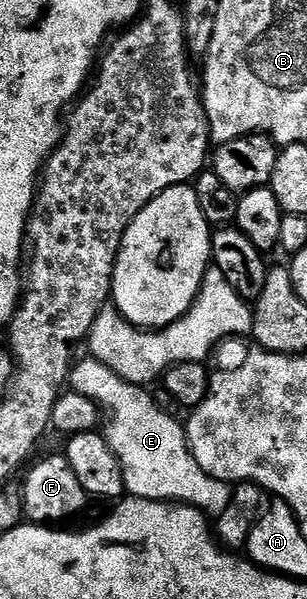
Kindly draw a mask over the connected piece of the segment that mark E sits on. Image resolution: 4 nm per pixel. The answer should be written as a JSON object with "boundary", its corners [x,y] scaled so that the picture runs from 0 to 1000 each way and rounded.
{"boundary":[[[303,594],[274,596],[274,603],[241,604],[225,643],[329,684],[342,710],[349,703],[342,728],[394,773],[410,821],[489,836],[625,843],[678,860],[726,856],[752,838],[756,811],[671,790],[629,766],[599,705],[544,691],[469,644],[394,633]]]}

